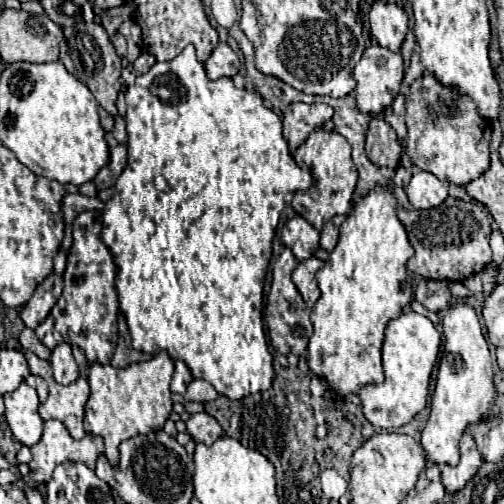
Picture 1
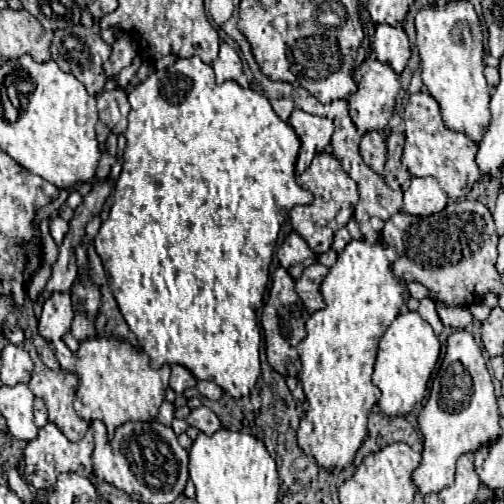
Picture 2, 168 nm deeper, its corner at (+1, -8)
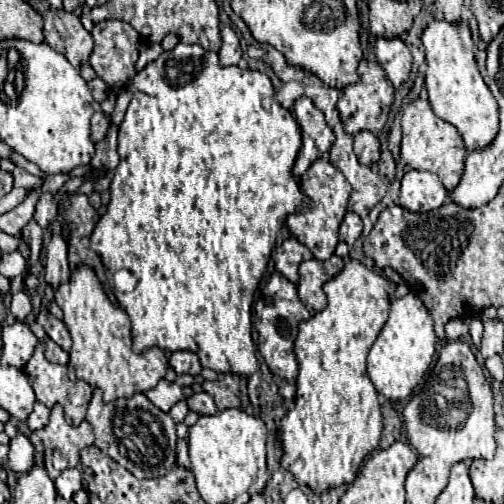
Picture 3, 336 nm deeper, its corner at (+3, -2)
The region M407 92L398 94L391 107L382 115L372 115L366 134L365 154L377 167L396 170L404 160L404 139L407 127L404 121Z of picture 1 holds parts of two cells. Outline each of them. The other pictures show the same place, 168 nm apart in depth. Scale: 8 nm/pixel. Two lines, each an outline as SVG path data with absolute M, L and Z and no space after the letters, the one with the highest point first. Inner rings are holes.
M407 92L398 94L392 101L391 107L386 108L382 113L382 118L387 123L391 124L391 127L395 129L395 133L398 136L399 141L404 141L407 136L407 127L404 121L406 113L406 95Z
M372 115L366 134L365 154L377 167L396 170L404 160L404 143L382 115Z

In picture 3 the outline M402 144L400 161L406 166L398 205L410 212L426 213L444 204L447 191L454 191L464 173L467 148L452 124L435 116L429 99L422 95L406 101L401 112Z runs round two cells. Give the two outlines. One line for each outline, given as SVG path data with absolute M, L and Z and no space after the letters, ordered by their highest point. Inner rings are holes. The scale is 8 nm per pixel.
M422 95L406 101L401 112L402 144L400 161L406 168L432 172L442 181L446 191L454 191L464 173L467 148L452 124L435 116L429 99Z
M406 169L401 181L398 205L410 212L426 213L444 204L446 187L436 174Z

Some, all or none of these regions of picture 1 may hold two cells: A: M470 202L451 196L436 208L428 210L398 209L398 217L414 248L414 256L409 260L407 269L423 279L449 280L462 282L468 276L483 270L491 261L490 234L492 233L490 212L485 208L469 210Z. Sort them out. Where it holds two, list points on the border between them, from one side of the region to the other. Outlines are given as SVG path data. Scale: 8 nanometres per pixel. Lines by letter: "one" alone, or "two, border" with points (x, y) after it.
A: one

